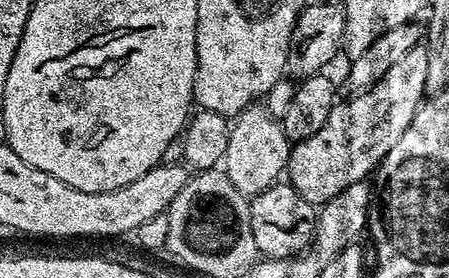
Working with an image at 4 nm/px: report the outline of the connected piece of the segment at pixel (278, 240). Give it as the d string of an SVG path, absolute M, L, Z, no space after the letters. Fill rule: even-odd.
M287 182L271 184L262 194L251 197L250 230L254 230L256 251L269 260L287 260L289 256L298 256L312 243L316 232L317 205L306 202L298 190Z

